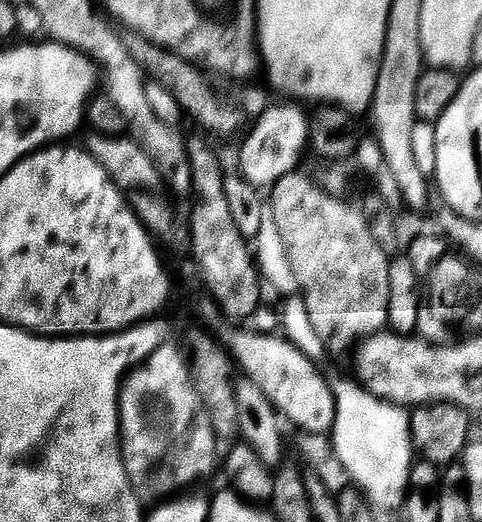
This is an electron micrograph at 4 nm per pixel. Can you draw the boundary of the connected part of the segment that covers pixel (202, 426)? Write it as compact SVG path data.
M164 344L158 346L145 361L138 363L138 365L124 377L123 385L119 391L119 436L123 443L123 463L127 469L131 487L133 488L133 492L138 496L139 501L144 504L158 504L170 499L172 496L178 495L180 492L186 491L188 488L198 487L195 486L198 482L205 481L214 470L217 470L217 462L215 466L215 445L217 445L217 439L206 414L203 412L203 406L199 403L197 392L189 380L187 361L184 360L183 352L179 349L178 345L171 344L170 346L170 344Z

